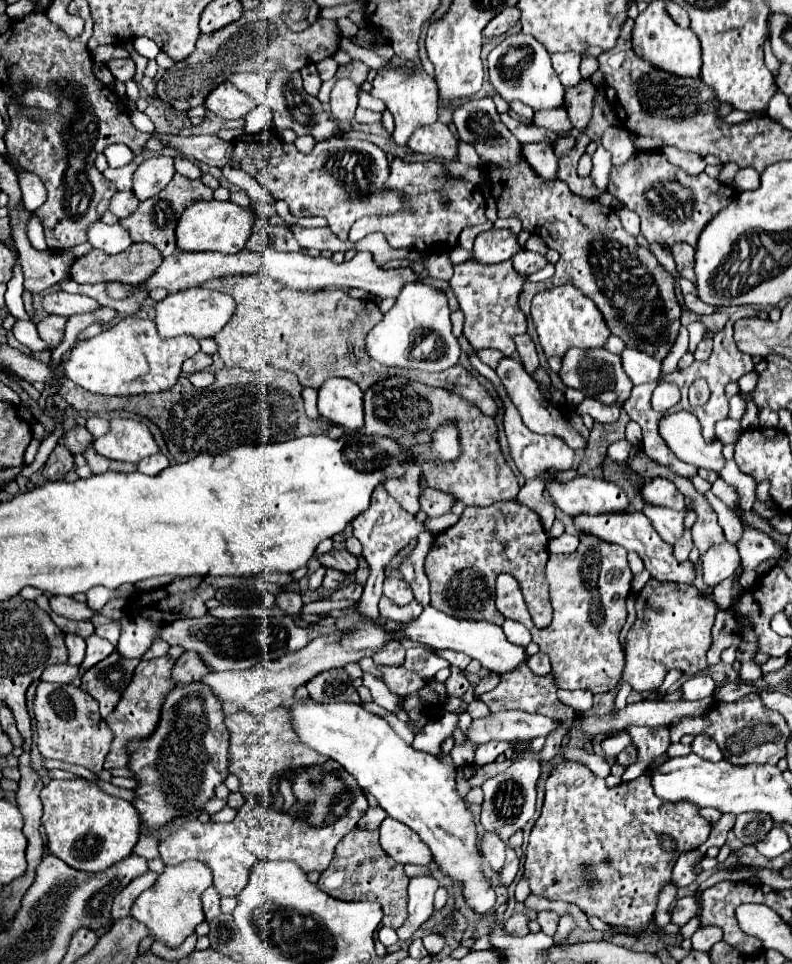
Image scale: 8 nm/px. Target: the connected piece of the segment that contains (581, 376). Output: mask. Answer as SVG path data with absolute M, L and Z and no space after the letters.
M570 349L562 359L560 377L564 385L580 389L586 397L594 397L606 405L616 401L624 403L630 395L630 389L634 387L632 381L628 381L628 375L622 371L620 357L608 353L606 349Z

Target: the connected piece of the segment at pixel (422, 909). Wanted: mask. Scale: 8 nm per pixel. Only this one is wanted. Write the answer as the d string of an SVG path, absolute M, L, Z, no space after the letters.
M428 873L428 875L418 875L410 879L408 885L408 919L406 923L396 931L402 941L410 941L414 931L420 927L422 921L426 921L432 911L434 911L434 893L440 887L438 879Z

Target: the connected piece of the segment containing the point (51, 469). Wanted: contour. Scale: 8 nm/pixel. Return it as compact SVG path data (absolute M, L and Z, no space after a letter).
M56 445L56 449L52 451L52 455L48 457L48 461L42 469L42 475L48 481L60 481L72 469L72 465L74 465L72 453L68 453L68 449L64 449L64 445Z

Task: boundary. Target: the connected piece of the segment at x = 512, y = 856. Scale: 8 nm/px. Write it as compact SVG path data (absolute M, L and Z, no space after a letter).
M506 849L506 864L500 873L500 881L504 887L508 887L516 877L519 869L520 859L516 857L516 853L512 849Z

